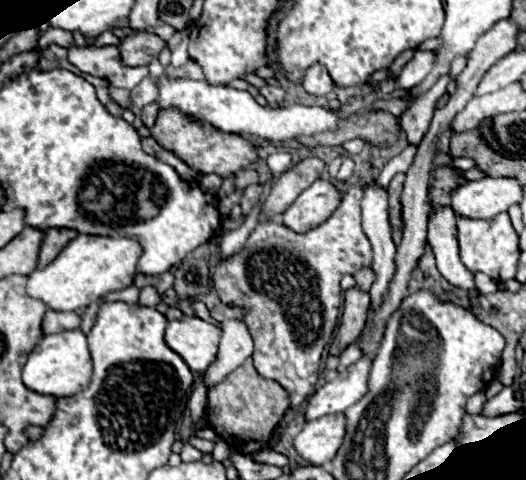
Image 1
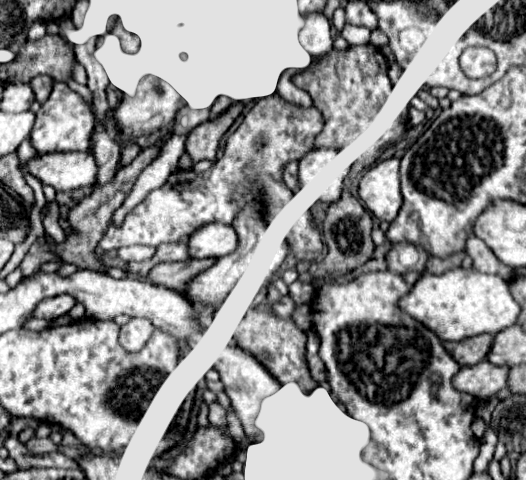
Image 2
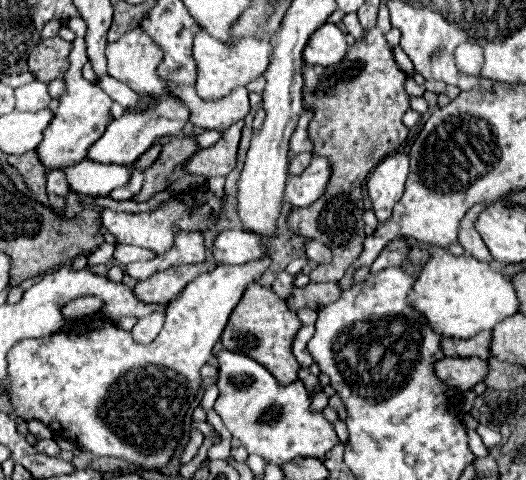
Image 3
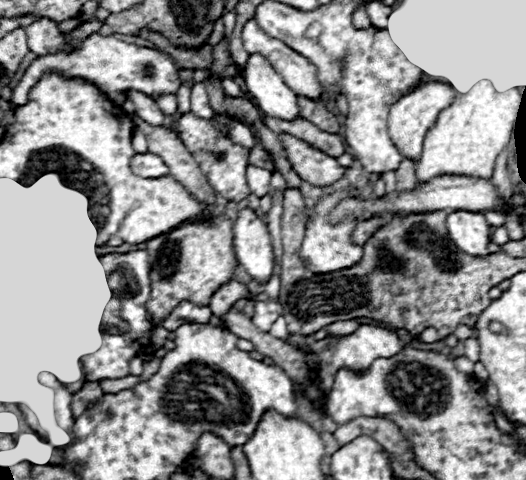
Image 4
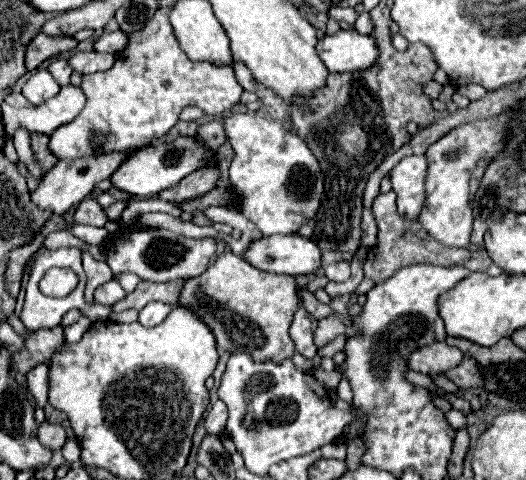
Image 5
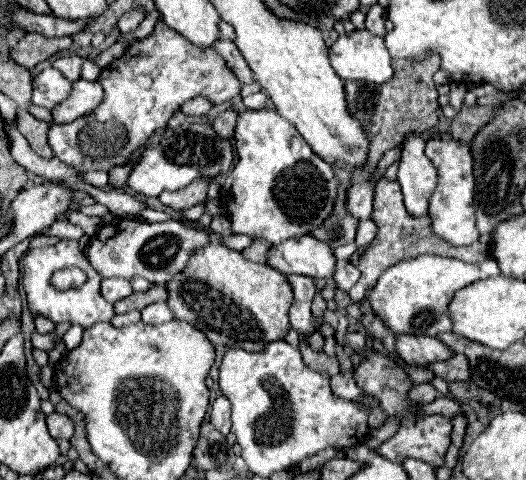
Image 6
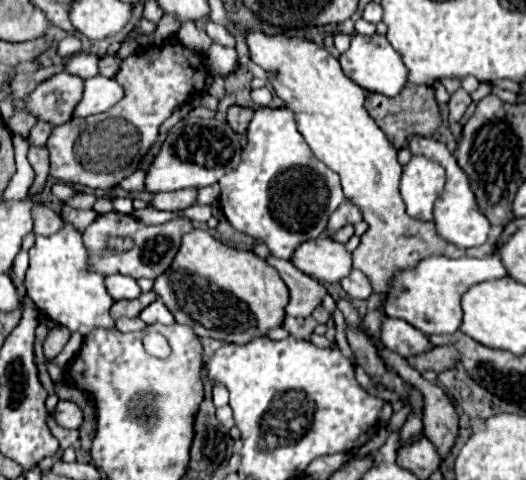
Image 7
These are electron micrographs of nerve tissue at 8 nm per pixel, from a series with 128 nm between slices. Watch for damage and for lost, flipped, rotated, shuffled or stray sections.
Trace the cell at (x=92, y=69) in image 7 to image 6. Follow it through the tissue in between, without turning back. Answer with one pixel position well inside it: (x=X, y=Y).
(x=71, y=67)

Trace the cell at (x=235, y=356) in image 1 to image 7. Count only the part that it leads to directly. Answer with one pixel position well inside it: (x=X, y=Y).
(x=281, y=194)

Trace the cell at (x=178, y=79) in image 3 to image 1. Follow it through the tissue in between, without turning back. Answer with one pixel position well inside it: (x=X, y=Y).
(x=384, y=437)

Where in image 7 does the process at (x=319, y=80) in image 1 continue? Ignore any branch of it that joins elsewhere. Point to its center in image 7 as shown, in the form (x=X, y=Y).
(x=157, y=314)

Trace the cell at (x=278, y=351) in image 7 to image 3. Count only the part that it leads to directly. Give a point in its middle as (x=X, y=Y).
(x=271, y=420)

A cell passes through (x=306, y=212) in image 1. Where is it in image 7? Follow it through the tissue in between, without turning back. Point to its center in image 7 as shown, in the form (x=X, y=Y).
(x=326, y=260)

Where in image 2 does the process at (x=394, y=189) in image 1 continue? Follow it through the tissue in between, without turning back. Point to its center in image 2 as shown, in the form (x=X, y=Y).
(x=92, y=218)

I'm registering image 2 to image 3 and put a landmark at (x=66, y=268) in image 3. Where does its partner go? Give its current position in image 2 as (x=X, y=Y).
(x=56, y=261)

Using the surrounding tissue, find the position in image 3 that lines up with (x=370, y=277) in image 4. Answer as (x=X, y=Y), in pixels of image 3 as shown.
(x=338, y=155)

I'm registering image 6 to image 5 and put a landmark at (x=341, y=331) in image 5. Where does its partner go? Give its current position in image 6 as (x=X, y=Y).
(x=341, y=331)

